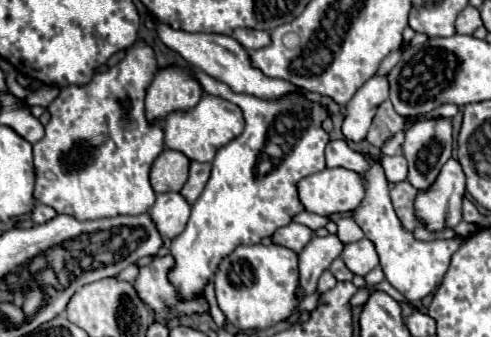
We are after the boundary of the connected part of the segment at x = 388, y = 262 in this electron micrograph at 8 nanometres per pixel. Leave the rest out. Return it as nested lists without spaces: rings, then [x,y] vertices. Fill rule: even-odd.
[[[371,164],[371,170],[367,172],[367,184],[365,184],[365,198],[363,202],[357,206],[355,212],[347,212],[343,216],[353,216],[357,220],[357,224],[361,226],[361,230],[365,232],[365,236],[375,244],[379,260],[381,260],[381,268],[385,272],[385,278],[389,280],[389,284],[399,290],[409,302],[417,302],[425,296],[429,296],[439,282],[443,280],[451,256],[459,250],[463,236],[455,236],[451,240],[433,240],[433,242],[423,242],[417,240],[413,236],[413,232],[405,230],[403,224],[399,222],[391,200],[389,200],[389,186],[385,180],[385,174],[381,170],[379,164]]]

